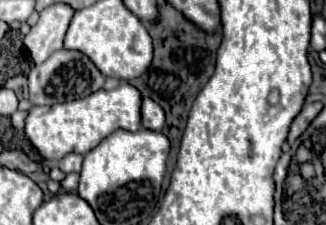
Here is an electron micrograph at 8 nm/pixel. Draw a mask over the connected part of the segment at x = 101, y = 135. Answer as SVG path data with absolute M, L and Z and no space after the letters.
M120 83L112 91L100 89L94 95L76 99L70 103L56 103L50 107L32 107L26 119L24 131L30 143L38 149L38 153L44 159L58 161L68 153L86 155L90 149L94 149L102 139L106 139L116 129L138 131L142 127L140 105L142 105L142 97L138 95L138 89L130 83Z

